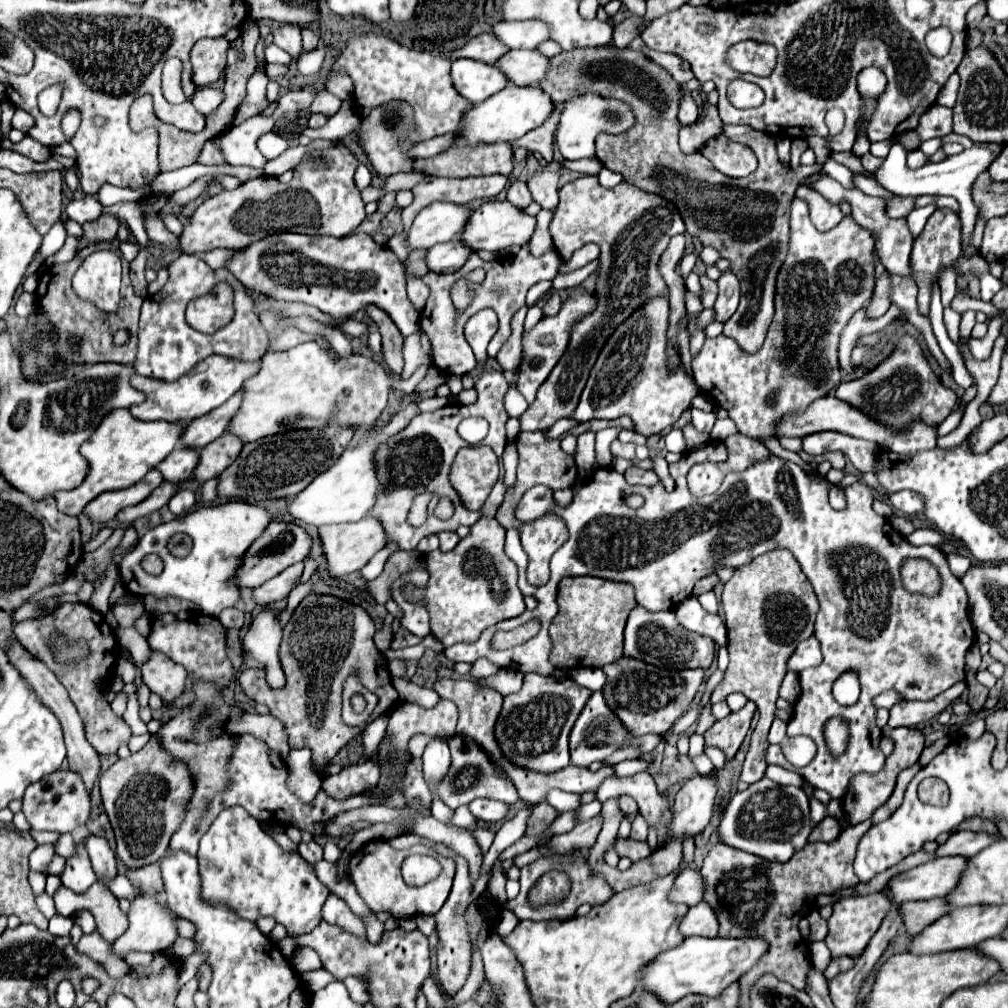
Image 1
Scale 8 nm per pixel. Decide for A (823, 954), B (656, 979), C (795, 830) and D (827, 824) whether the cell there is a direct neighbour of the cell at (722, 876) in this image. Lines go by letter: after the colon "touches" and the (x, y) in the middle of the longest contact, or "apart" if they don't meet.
A: touches (810, 958)
B: touches (749, 936)
C: touches (759, 855)
D: touches (828, 841)

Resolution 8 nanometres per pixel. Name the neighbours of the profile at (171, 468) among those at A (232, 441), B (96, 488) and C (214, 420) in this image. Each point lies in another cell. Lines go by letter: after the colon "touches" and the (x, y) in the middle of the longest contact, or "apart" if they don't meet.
A: touches (197, 464)
B: touches (167, 456)
C: touches (190, 447)

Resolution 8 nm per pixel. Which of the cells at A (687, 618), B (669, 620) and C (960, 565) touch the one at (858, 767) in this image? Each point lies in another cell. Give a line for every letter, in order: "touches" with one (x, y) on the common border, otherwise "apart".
A: touches (683, 600)
B: touches (653, 610)
C: touches (949, 567)

